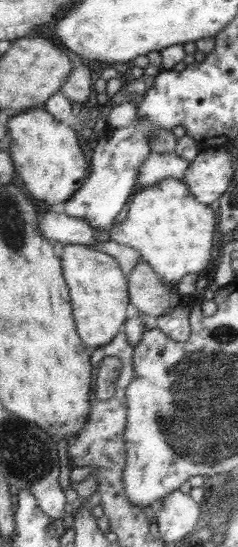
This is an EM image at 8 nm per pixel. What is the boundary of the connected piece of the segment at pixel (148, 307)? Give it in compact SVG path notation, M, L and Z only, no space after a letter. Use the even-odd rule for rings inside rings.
M143 258L129 275L132 304L147 316L161 316L169 306L171 290Z

